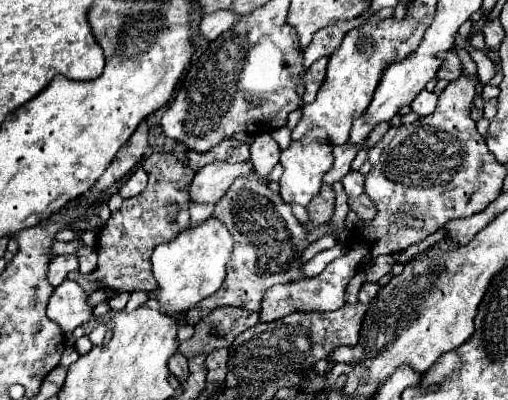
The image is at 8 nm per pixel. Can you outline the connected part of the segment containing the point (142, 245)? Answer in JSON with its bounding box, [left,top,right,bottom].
[69,153,195,293]

